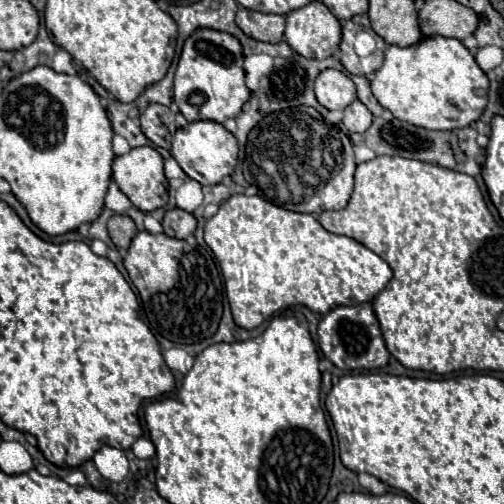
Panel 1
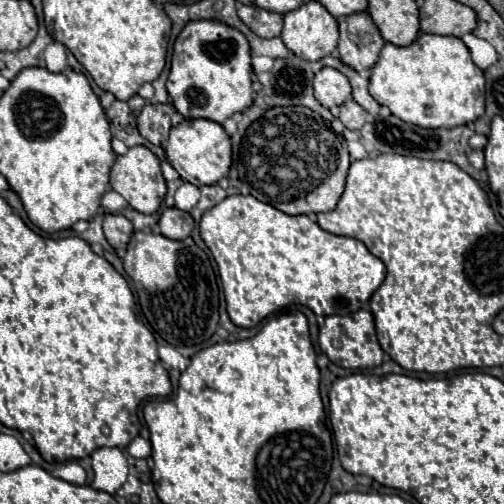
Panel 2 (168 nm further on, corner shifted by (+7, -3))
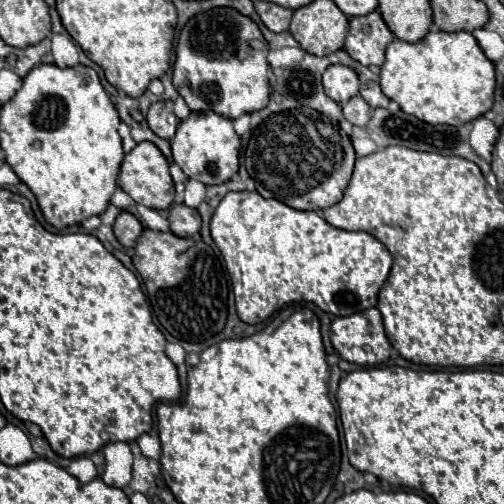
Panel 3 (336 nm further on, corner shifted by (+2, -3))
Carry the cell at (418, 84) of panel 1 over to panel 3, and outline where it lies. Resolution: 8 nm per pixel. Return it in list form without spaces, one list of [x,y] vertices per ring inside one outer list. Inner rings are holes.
[[[431,30],[419,42],[403,42],[393,40],[385,54],[385,64],[381,66],[381,88],[383,94],[395,100],[403,112],[425,120],[427,124],[449,124],[461,126],[483,116],[493,106],[493,90],[495,90],[495,64],[481,52],[475,36],[471,32],[443,32]]]

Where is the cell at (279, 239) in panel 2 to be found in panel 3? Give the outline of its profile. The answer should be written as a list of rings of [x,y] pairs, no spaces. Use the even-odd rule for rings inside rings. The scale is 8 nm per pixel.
[[[229,192],[229,194],[225,194],[225,198],[219,202],[219,206],[217,206],[217,210],[211,218],[211,236],[213,236],[217,248],[221,250],[223,258],[225,258],[225,264],[227,264],[227,270],[229,270],[229,276],[231,276],[231,284],[233,284],[237,314],[247,324],[261,324],[273,312],[281,310],[285,304],[291,304],[291,302],[313,302],[323,312],[333,314],[333,316],[351,316],[351,314],[363,312],[367,308],[373,308],[373,306],[377,306],[377,294],[379,294],[379,290],[381,290],[381,286],[383,286],[383,282],[385,282],[385,278],[391,270],[391,264],[393,264],[393,258],[391,258],[389,250],[375,236],[371,236],[367,232],[349,232],[349,230],[335,228],[327,220],[323,220],[317,212],[301,212],[301,210],[289,208],[287,204],[283,204],[275,198],[265,200],[259,192]]]

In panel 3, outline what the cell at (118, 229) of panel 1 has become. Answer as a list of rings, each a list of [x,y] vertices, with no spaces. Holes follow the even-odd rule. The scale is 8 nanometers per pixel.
[[[121,212],[115,220],[115,236],[117,240],[125,246],[125,248],[133,248],[137,244],[137,238],[139,234],[143,232],[143,226],[141,222],[131,214],[131,212]]]

